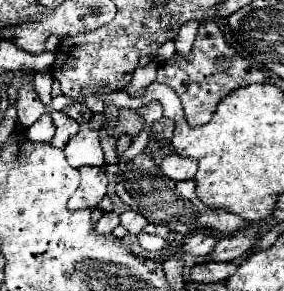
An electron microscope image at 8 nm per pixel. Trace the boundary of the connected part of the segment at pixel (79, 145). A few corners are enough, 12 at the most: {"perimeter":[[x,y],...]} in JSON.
{"perimeter":[[93,114],[65,146],[75,168],[103,166],[99,132],[105,114]]}

